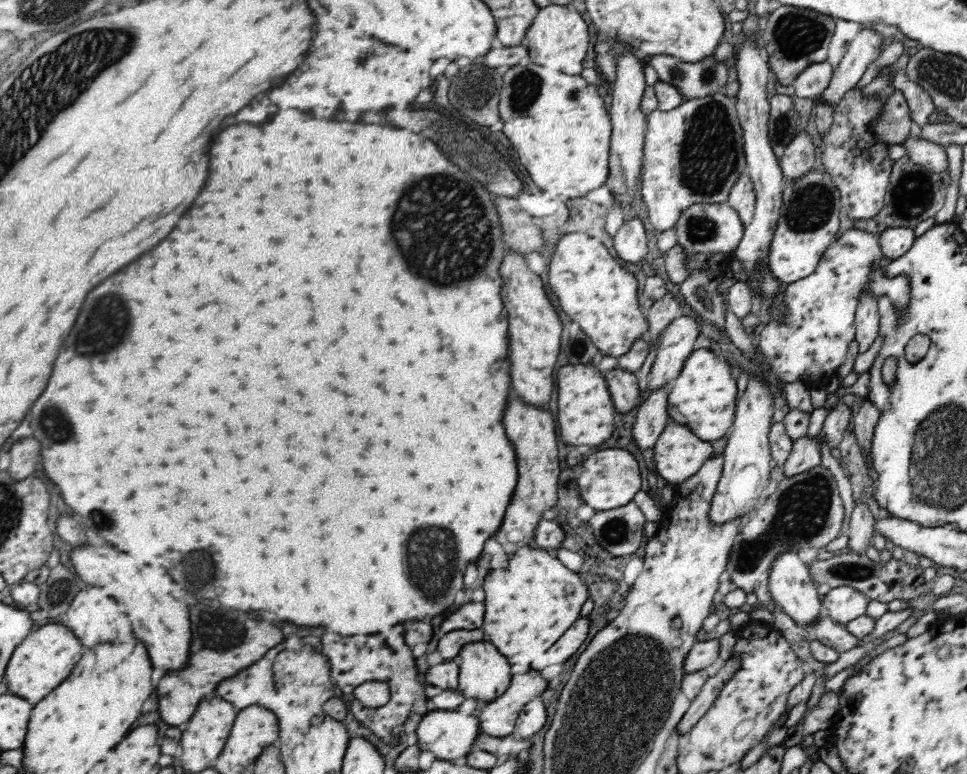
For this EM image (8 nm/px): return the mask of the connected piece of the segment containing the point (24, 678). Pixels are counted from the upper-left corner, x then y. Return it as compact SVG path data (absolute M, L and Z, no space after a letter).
M48 623L32 630L14 649L12 658L6 666L5 678L11 694L30 700L32 704L40 702L50 694L76 666L82 656L82 644L74 631L62 623Z

